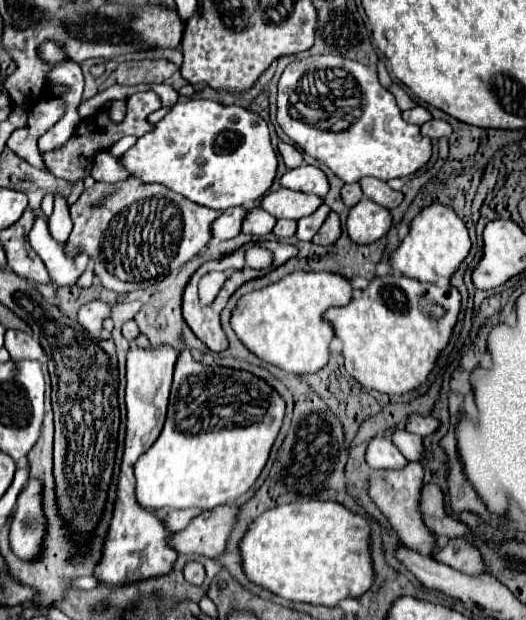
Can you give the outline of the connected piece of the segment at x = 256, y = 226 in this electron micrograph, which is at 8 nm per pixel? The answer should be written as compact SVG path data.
M252 208L248 212L248 216L244 218L244 224L242 224L242 232L244 234L252 234L252 236L266 236L272 232L276 224L276 218L270 216L266 210L262 208Z

